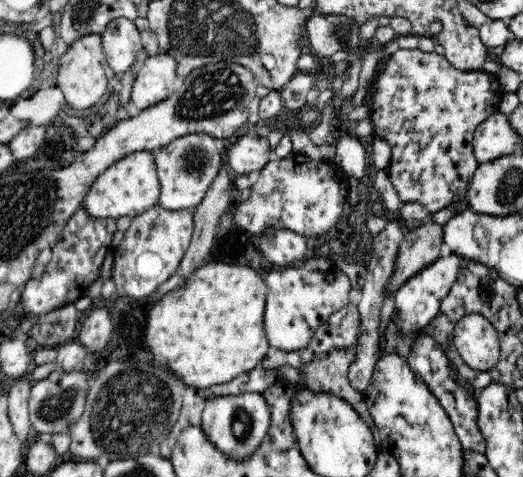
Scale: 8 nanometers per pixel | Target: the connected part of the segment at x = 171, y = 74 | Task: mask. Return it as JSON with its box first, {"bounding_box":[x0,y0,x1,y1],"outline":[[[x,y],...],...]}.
{"bounding_box":[131,53,178,110],"outline":[[[166,53],[149,55],[135,75],[131,99],[142,110],[162,102],[178,85],[176,59]]]}

